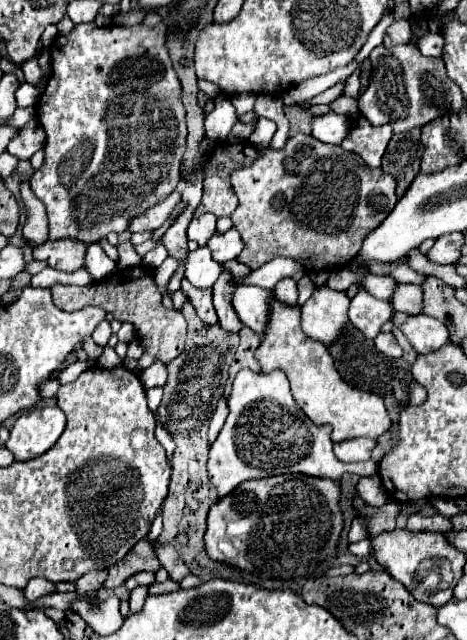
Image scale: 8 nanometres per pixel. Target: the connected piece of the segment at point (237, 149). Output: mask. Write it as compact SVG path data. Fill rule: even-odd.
M221 143L213 149L211 157L205 161L205 187L203 199L195 209L195 215L213 213L217 217L229 217L237 209L237 197L229 183L235 169L249 167L257 159L257 149L249 143Z

